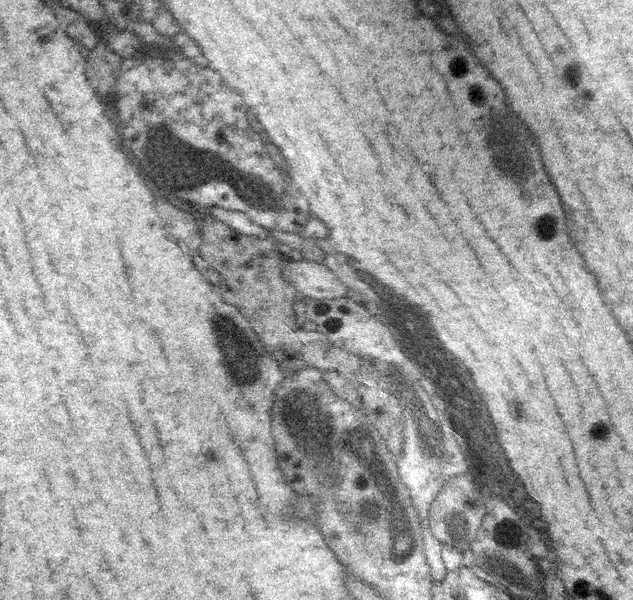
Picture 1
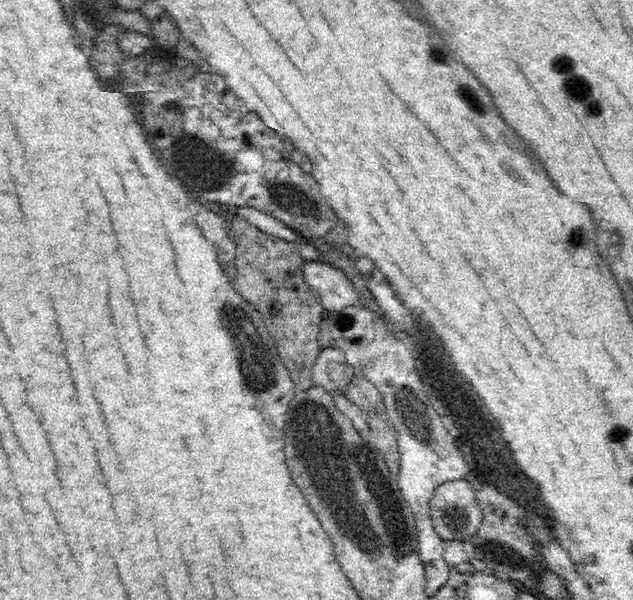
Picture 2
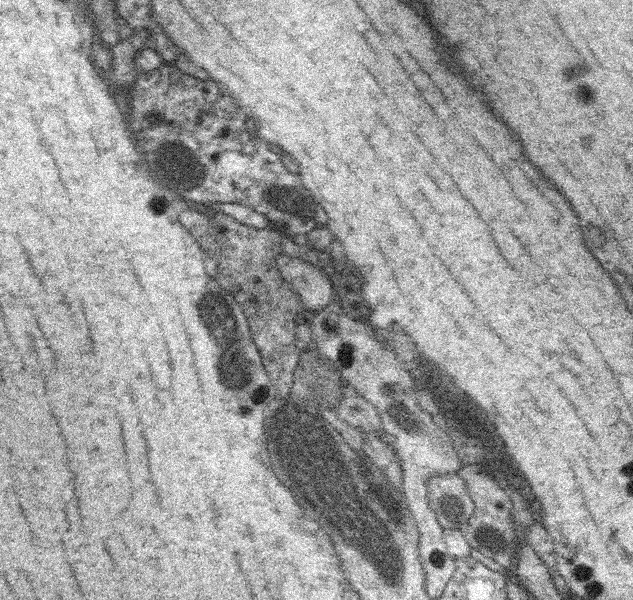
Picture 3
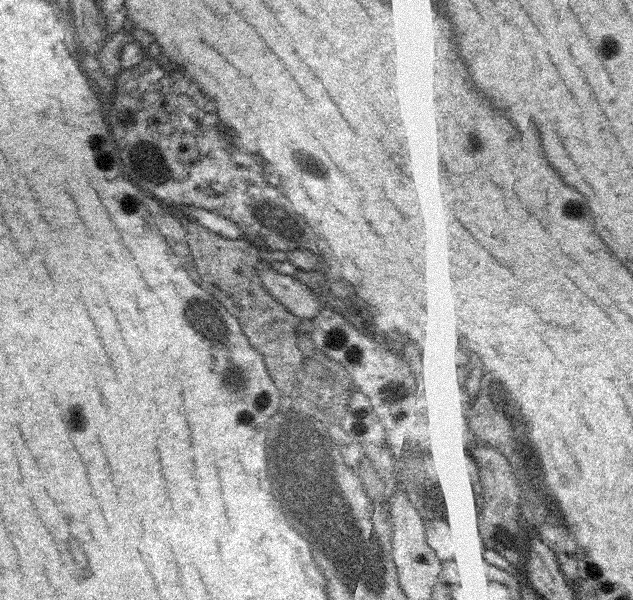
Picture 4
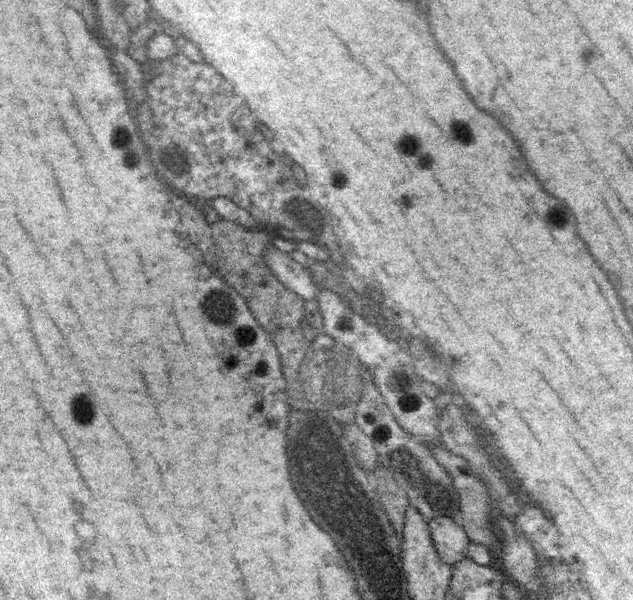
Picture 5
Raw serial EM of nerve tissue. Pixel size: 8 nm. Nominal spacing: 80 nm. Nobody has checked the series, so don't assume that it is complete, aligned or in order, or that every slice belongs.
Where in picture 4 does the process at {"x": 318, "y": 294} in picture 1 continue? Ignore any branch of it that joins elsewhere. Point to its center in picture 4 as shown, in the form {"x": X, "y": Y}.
{"x": 290, "y": 291}

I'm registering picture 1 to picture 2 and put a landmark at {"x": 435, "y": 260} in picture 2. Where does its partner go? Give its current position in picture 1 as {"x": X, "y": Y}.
{"x": 414, "y": 260}

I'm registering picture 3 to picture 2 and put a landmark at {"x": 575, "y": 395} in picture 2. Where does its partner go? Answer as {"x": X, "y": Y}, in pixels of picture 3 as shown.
{"x": 575, "y": 384}

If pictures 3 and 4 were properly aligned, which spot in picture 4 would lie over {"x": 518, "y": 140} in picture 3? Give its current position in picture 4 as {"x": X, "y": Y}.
{"x": 539, "y": 129}

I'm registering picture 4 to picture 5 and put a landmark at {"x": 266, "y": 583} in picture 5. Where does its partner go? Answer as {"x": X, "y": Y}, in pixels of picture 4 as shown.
{"x": 243, "y": 582}

